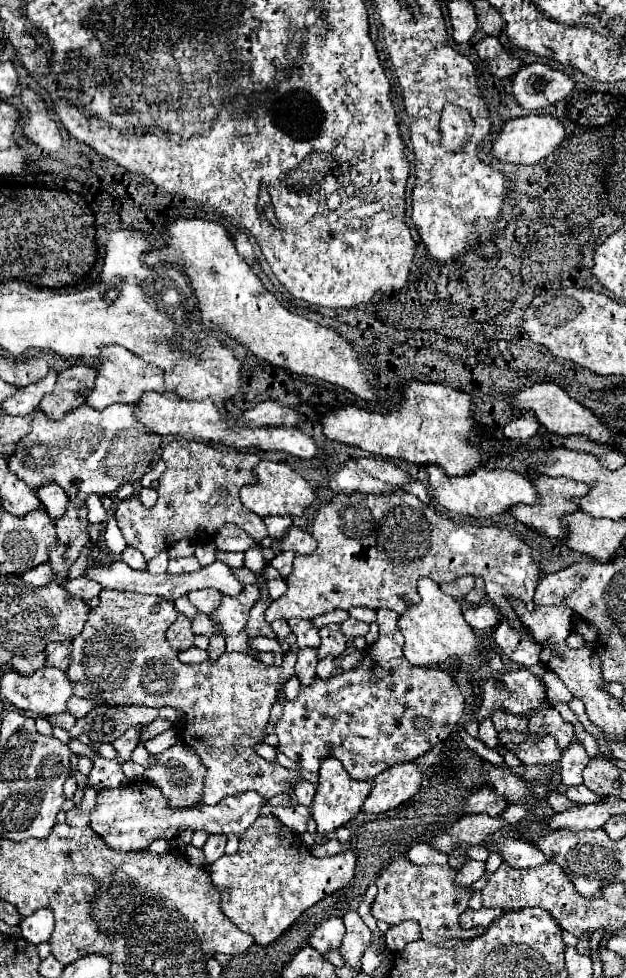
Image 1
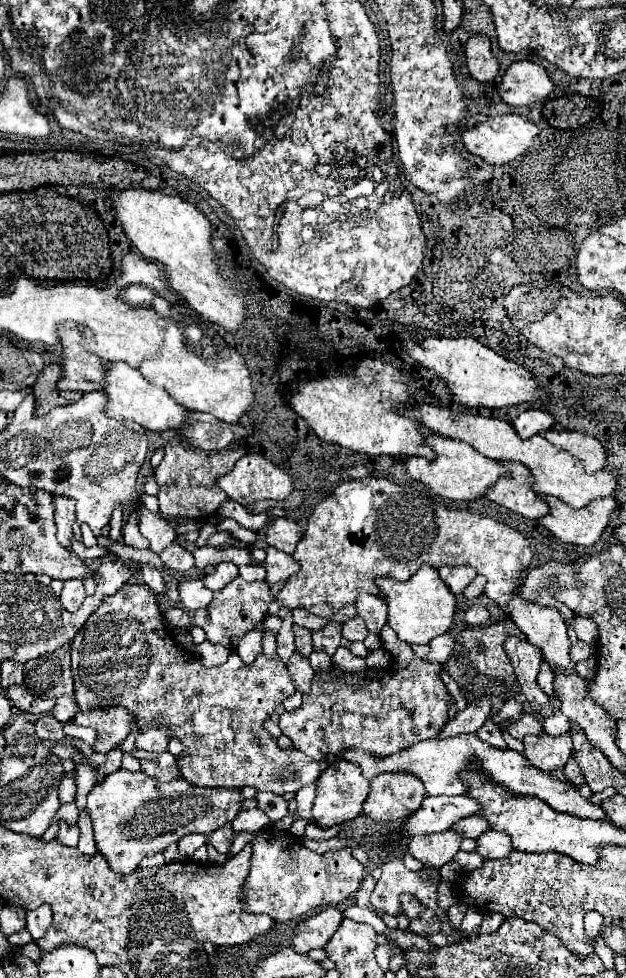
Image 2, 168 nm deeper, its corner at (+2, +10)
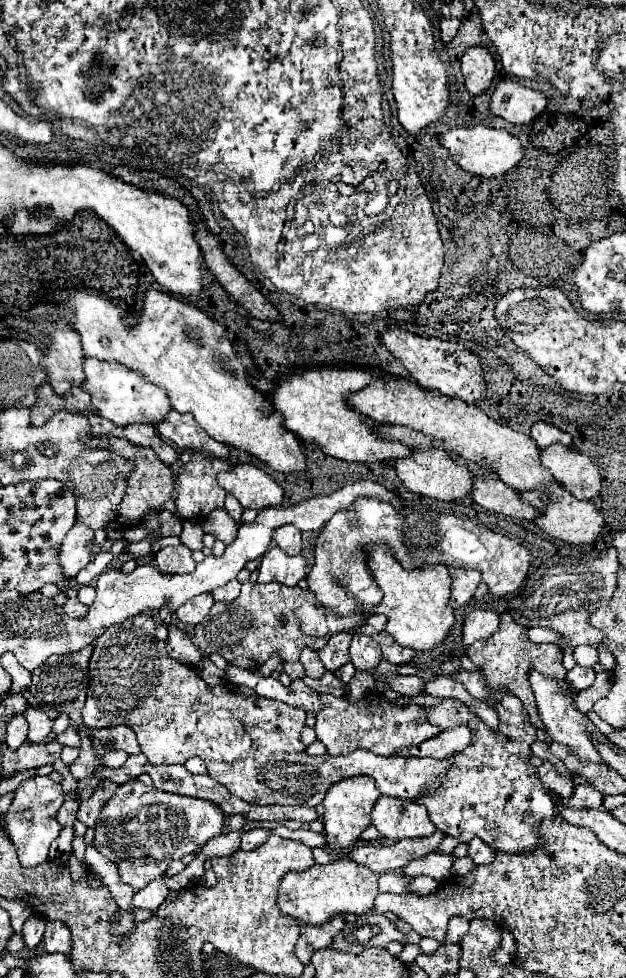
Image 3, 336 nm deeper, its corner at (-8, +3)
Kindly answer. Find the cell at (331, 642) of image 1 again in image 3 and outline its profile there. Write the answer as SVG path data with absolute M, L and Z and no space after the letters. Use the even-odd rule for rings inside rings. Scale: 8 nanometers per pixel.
M349 632L335 634L319 650L319 658L321 658L321 662L325 664L325 668L329 672L335 672L337 668L341 668L343 664L349 662L349 644L351 644L351 638L353 636Z

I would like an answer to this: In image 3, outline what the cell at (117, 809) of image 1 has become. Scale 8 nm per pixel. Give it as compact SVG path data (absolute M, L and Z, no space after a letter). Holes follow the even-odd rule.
M133 779L117 788L101 808L95 822L95 848L117 866L125 884L141 890L153 878L165 874L173 860L181 860L209 838L221 834L225 818L217 806L205 800L167 794Z

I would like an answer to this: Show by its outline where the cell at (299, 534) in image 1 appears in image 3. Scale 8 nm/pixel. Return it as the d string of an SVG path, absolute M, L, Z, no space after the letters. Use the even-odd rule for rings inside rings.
M281 526L273 532L273 544L277 544L283 552L295 556L301 552L301 532L295 526Z

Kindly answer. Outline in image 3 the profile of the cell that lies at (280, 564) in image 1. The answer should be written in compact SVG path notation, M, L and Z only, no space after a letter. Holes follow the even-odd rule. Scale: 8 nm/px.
M271 548L259 566L259 582L277 582L283 586L297 586L307 576L307 564L303 556L289 556L281 548Z

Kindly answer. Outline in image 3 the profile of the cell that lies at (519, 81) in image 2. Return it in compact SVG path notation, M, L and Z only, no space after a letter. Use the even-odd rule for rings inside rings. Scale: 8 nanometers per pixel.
M515 80L499 82L489 102L489 110L493 116L499 116L513 124L533 122L545 110L545 106L547 98L543 92L525 88Z

